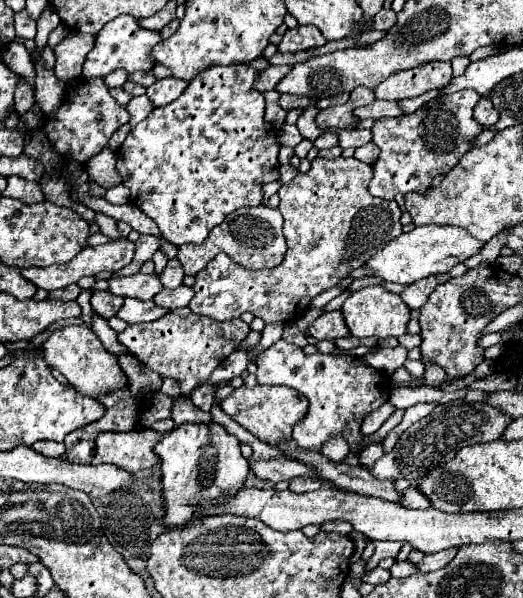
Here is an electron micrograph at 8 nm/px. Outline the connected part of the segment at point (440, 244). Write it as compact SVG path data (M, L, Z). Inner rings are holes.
M417 226L411 232L403 232L399 238L391 240L383 250L379 250L365 268L371 272L371 276L385 282L399 282L399 284L413 284L425 276L431 274L443 274L449 272L455 264L465 262L469 256L477 254L481 250L483 242L475 240L471 234L467 234L463 228L457 226Z

